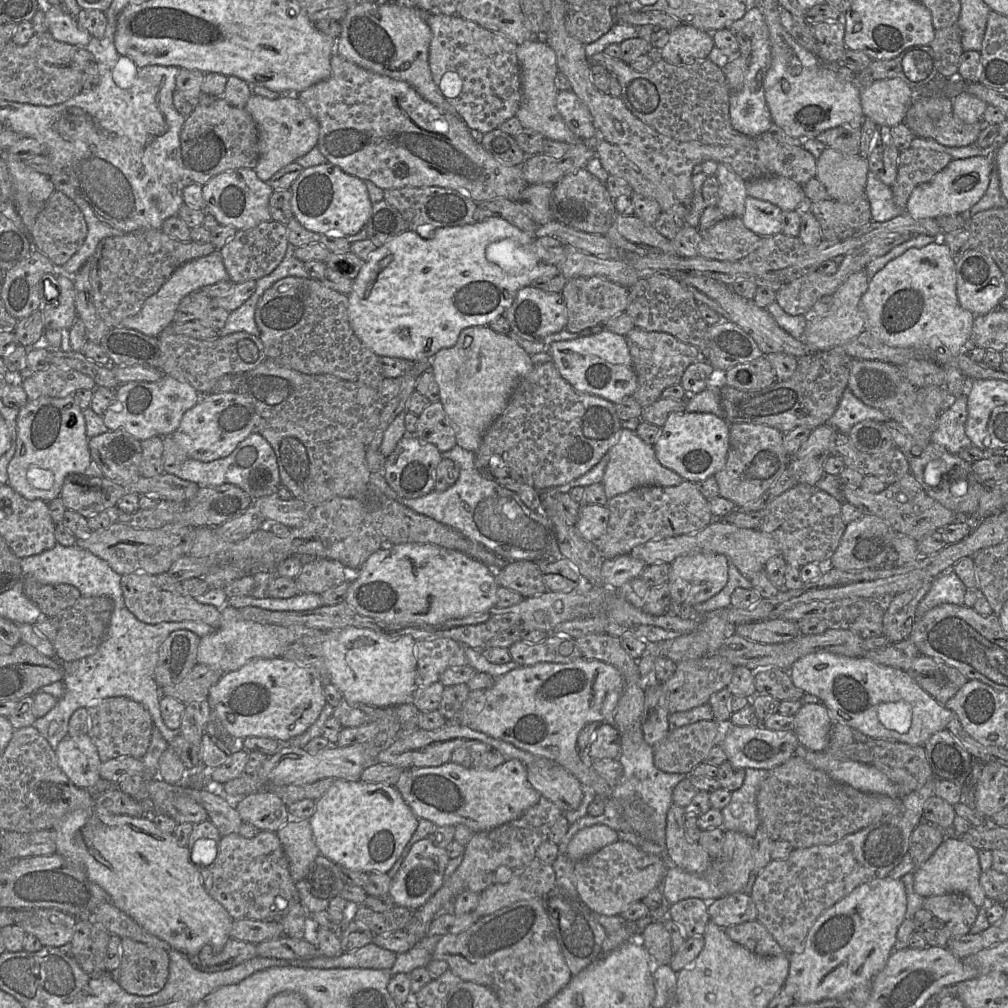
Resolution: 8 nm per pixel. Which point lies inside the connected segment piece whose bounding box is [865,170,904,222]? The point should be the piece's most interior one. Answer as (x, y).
(883, 208)

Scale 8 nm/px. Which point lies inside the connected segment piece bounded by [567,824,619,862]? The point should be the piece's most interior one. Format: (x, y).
(589, 840)

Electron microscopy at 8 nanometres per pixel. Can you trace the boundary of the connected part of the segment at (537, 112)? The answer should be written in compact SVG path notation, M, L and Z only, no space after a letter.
M536 38L518 45L516 53L521 71L521 102L515 116L523 127L535 130L546 139L565 142L570 146L583 141L568 128L556 108L558 91L555 77L559 70L554 50L543 38Z

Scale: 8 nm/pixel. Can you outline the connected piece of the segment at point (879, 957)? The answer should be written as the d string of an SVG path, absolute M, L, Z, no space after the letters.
M885 877L855 888L849 895L827 909L809 930L802 951L789 954L789 973L784 986L794 985L795 1004L828 999L865 1003L871 994L874 977L884 968L893 953L899 926L907 911L907 893L901 879Z

